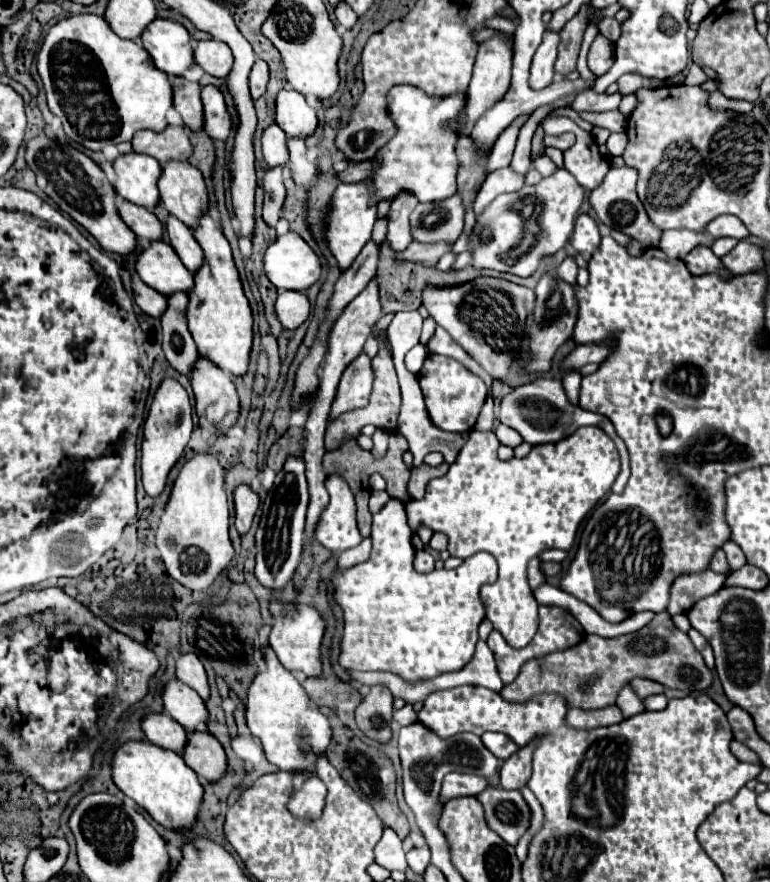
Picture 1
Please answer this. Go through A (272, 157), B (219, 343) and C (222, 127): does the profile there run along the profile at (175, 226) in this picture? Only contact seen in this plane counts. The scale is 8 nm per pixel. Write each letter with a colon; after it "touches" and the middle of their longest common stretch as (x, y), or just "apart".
A: apart
B: touches (201, 248)
C: apart

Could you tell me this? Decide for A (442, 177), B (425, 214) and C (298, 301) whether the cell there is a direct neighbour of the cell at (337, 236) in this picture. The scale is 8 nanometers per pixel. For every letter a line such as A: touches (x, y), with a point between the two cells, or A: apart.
A: touches (375, 190)
B: apart
C: apart

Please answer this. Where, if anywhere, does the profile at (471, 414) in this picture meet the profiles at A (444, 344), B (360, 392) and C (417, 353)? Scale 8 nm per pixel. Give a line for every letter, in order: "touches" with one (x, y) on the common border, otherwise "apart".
A: touches (465, 368)
B: apart
C: touches (423, 363)

